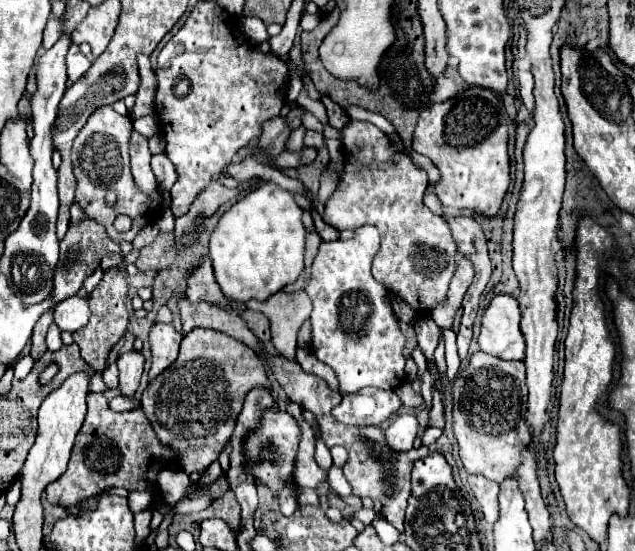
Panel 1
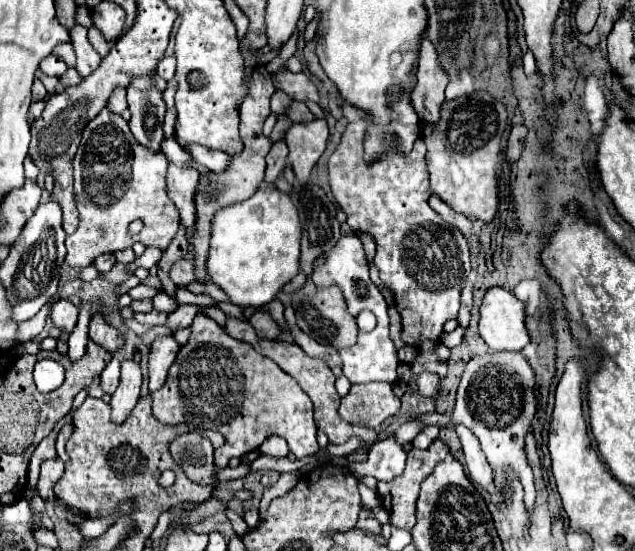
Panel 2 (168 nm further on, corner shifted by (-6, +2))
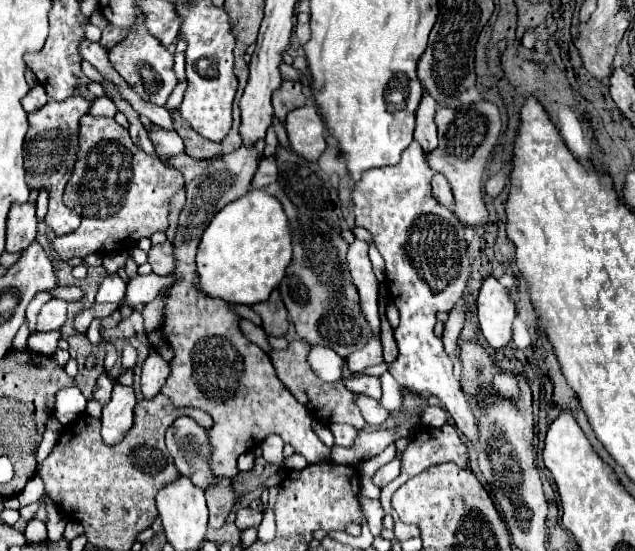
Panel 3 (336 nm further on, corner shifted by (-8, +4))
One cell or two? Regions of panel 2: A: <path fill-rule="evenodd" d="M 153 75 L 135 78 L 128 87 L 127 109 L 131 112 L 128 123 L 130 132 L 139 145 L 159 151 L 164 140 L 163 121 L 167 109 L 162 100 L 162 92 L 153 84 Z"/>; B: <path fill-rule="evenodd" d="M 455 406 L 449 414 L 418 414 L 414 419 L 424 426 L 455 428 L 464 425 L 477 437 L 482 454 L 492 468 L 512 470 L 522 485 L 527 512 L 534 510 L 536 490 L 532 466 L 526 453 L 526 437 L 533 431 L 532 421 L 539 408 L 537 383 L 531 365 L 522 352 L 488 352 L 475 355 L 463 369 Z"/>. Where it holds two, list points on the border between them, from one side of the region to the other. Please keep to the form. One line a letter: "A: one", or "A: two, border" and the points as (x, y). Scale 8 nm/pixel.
A: one
B: one

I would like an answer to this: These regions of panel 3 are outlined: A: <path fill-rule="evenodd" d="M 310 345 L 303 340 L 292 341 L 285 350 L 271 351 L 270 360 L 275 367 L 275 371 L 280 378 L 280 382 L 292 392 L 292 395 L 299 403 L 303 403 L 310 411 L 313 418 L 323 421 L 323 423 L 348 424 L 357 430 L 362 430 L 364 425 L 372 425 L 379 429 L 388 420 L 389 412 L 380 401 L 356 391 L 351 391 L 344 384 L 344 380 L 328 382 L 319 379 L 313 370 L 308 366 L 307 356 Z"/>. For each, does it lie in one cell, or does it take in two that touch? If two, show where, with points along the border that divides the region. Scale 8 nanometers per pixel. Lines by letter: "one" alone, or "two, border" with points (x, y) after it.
A: two, border (360, 393), (356, 397), (356, 405), (366, 422)

